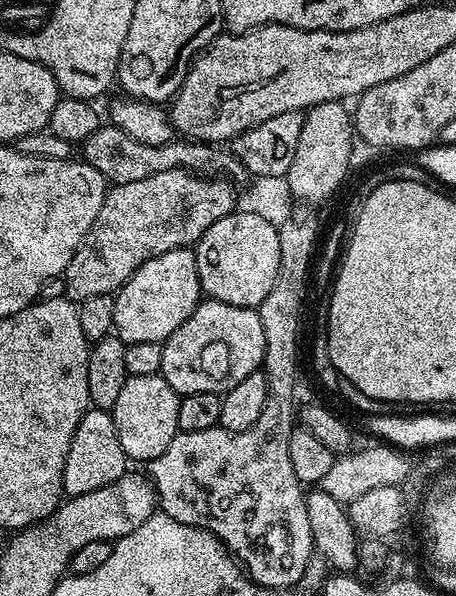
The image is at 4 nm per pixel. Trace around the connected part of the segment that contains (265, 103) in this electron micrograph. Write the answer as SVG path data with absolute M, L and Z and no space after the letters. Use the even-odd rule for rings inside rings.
M263 24L261 28L251 28L249 32L232 32L231 34L221 34L205 47L204 51L192 61L186 78L182 82L182 86L176 91L175 96L170 101L170 115L172 125L175 131L181 137L191 138L193 141L203 141L211 145L219 145L220 140L231 142L240 136L246 130L250 130L254 126L258 126L262 120L266 118L274 118L274 114L286 114L287 112L299 112L307 110L321 104L322 102L330 102L331 100L347 101L347 96L358 98L366 90L374 87L374 38L370 38L370 26L362 26L358 30L350 30L349 32L319 32L318 30L306 30L305 28L291 28L285 24ZM252 80L264 80L264 86L248 86L248 82ZM224 92L224 112L228 116L216 116L216 111L220 108L220 95Z

